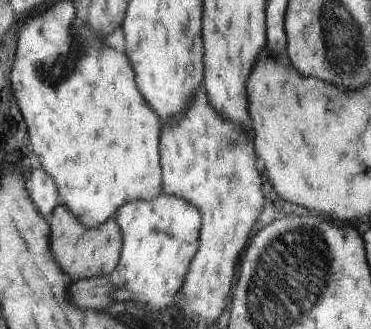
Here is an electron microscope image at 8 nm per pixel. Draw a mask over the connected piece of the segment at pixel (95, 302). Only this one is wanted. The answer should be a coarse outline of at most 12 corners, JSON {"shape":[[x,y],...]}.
{"shape":[[107,278],[79,280],[70,286],[71,303],[105,308]]}

